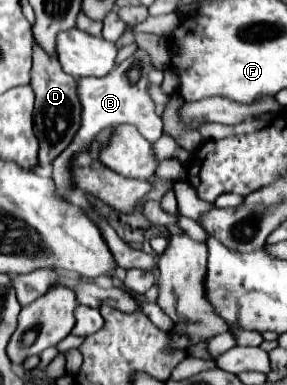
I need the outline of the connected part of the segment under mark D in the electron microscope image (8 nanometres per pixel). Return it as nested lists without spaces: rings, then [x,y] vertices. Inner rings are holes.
[[[33,43],[33,69],[31,87],[35,91],[35,111],[33,111],[33,131],[39,139],[39,165],[51,163],[59,157],[65,147],[73,141],[81,125],[81,103],[77,97],[77,79],[67,75],[59,61],[51,57],[43,47]]]

